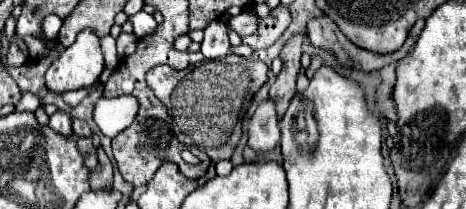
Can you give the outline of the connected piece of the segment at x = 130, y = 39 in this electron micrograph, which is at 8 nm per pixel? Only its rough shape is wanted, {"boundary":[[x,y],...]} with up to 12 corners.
{"boundary":[[123,33],[117,37],[117,53],[127,57],[137,47],[133,33]]}

